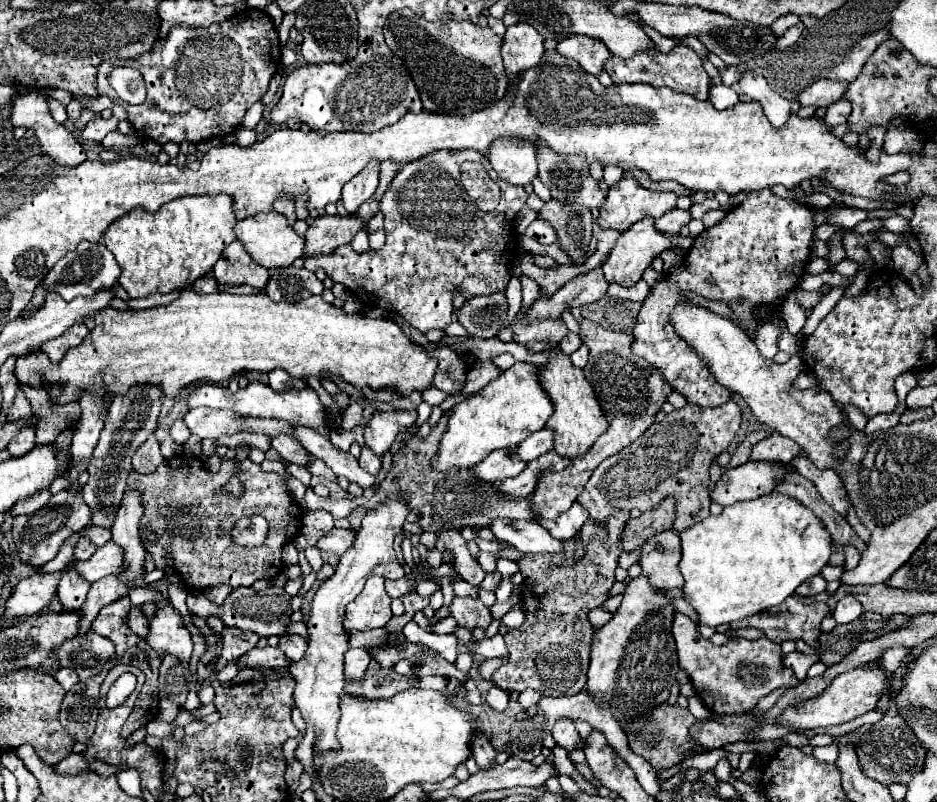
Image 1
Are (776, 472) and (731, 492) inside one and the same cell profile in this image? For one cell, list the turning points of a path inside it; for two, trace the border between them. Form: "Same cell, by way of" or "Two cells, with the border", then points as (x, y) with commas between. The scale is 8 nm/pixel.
Same cell, by way of (752, 477)

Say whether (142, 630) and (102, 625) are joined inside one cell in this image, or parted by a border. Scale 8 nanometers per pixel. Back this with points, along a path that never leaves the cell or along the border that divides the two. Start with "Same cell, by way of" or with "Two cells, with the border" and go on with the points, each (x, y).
Two cells, with the border (131, 606), (128, 612), (127, 623), (130, 627), (130, 630), (134, 634), (137, 634), (139, 636), (139, 639)

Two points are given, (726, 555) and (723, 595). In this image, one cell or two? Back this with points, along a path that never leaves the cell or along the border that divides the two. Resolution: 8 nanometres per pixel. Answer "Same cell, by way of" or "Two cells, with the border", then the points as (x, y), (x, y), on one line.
Same cell, by way of (730, 575)

